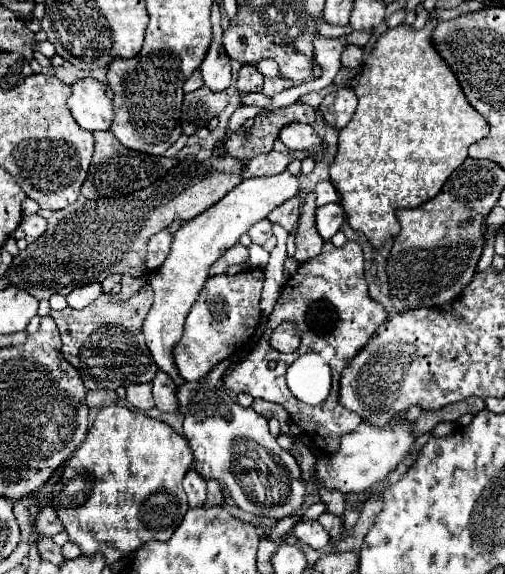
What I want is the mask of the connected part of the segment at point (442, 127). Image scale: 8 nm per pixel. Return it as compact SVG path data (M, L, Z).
M429 19L421 31L413 31L407 25L387 29L375 43L375 49L365 57L358 79L333 83L319 92L301 96L297 102L317 109L329 93L351 85L359 103L353 119L345 129L339 131L339 149L335 161L329 167L331 183L335 185L341 207L351 229L361 231L373 247L381 247L387 239L397 237L399 221L395 211L403 207L419 207L433 199L449 175L467 159L471 143L483 139L489 133L489 123L465 101L457 77L435 53L429 37L437 19Z

